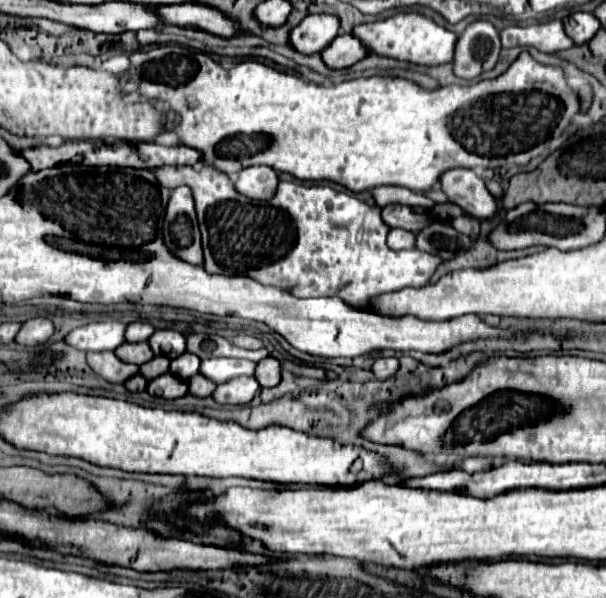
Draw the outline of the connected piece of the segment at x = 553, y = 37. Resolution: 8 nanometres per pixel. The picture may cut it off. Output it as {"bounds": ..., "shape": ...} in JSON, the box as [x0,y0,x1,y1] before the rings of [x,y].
{"bounds":[500,19,574,53],"shape":[[[552,19],[548,23],[530,25],[530,27],[512,25],[500,31],[500,39],[502,39],[502,47],[532,45],[542,53],[558,53],[574,47],[574,41],[566,35],[560,19]]]}

